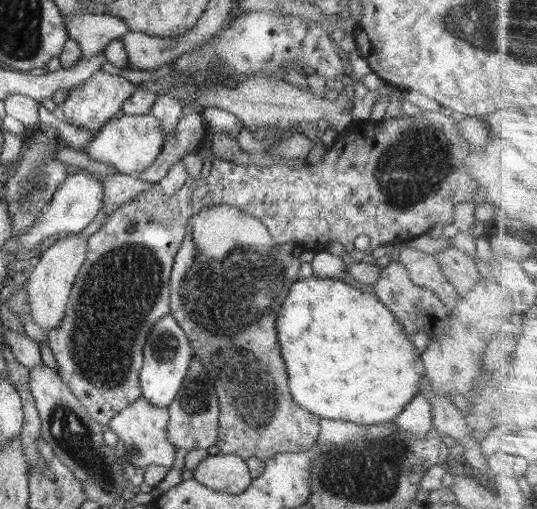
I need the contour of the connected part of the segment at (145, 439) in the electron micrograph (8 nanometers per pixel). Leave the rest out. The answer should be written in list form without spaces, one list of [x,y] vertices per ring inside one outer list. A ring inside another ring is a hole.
[[[141,397],[136,403],[115,415],[106,428],[116,433],[120,441],[120,453],[124,463],[135,467],[146,468],[148,465],[173,467],[177,448],[167,440],[169,413],[165,408],[154,407]]]

